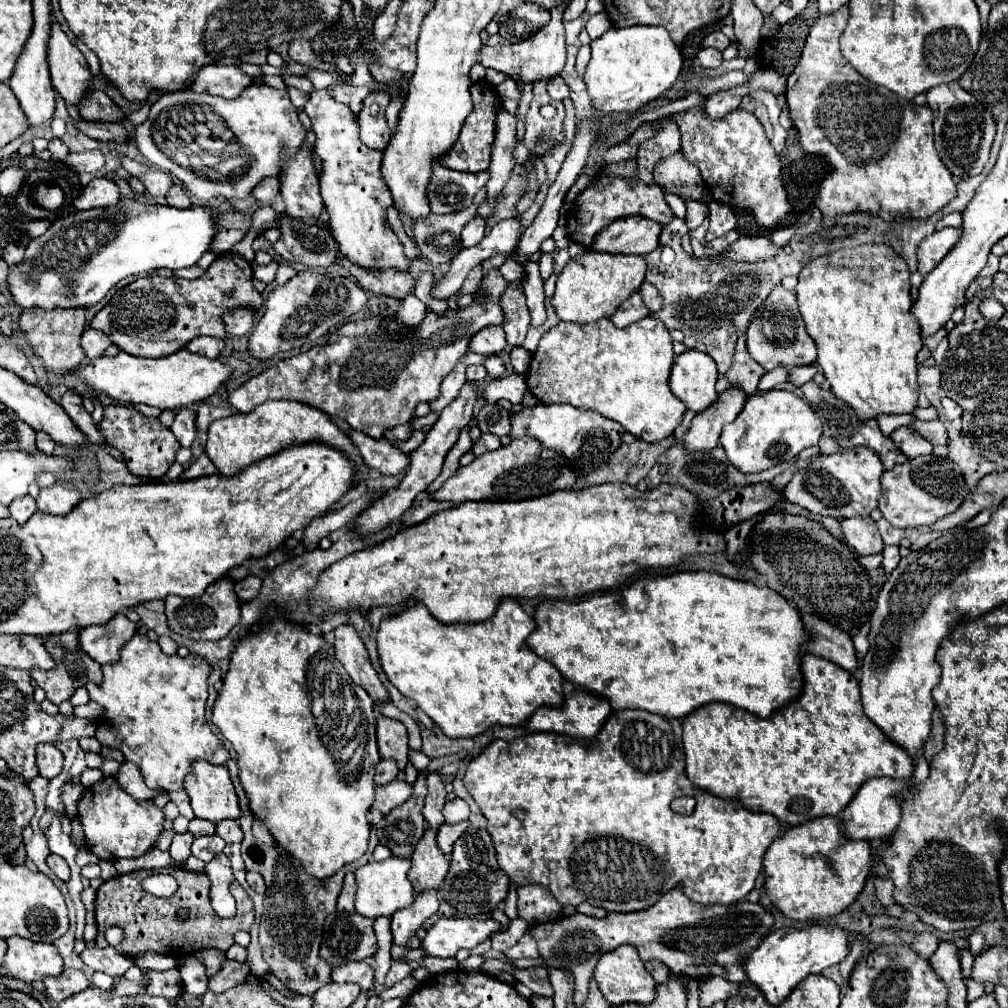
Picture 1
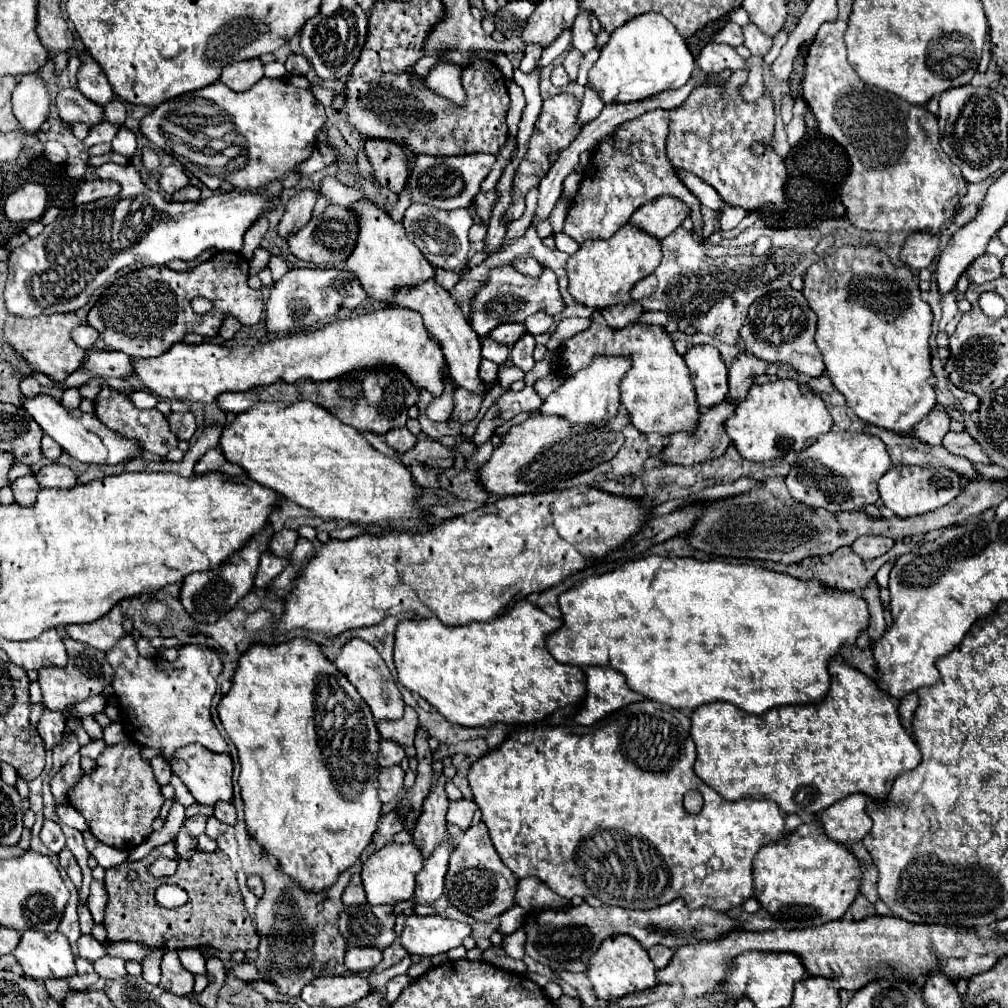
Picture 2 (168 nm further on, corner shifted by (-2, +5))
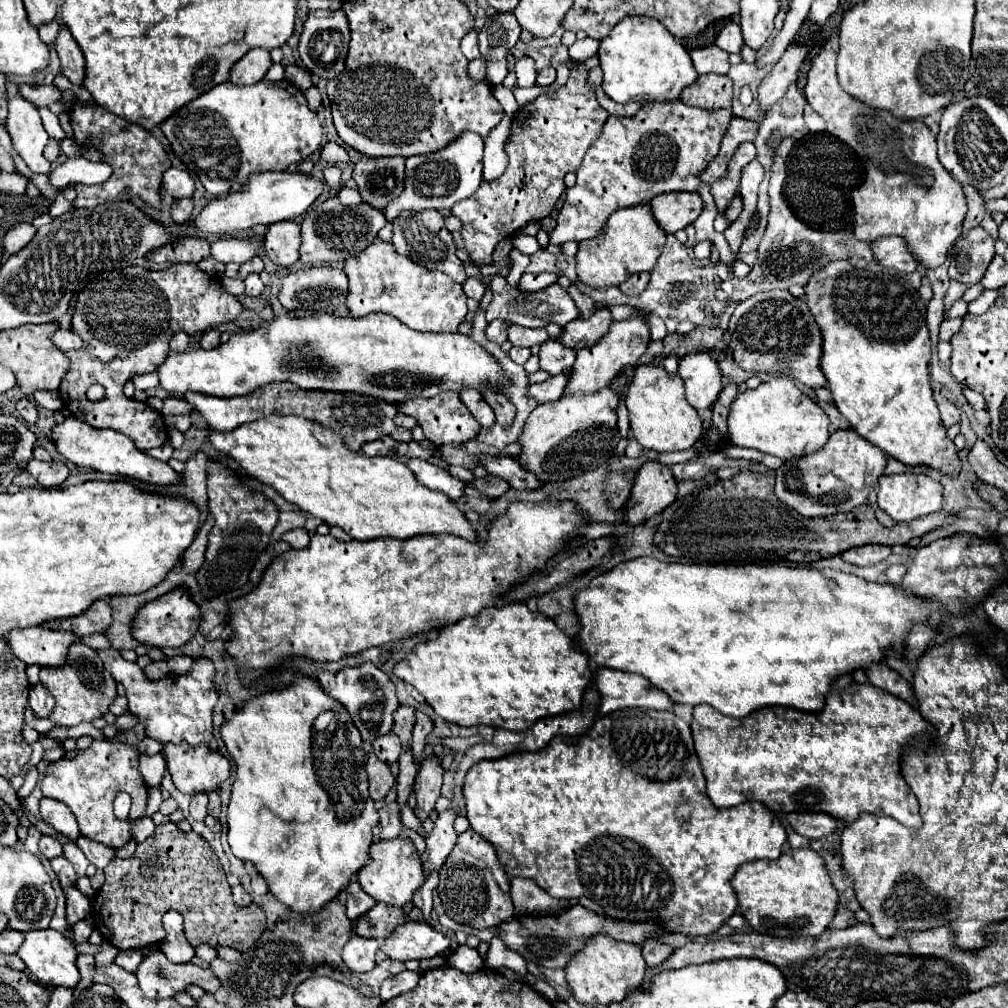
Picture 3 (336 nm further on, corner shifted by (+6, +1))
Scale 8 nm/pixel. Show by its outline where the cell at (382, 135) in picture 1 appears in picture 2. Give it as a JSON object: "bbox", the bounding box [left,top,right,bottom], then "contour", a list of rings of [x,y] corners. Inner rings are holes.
{"bbox":[365,140,407,194],"contour":[[[367,140],[365,152],[373,164],[379,186],[399,194],[407,180],[407,158],[401,146],[389,140]]]}

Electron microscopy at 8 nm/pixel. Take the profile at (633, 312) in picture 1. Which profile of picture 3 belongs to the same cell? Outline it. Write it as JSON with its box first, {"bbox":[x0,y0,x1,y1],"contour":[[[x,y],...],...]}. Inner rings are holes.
{"bbox":[557,308,611,350],"contour":[[[607,308],[597,310],[591,318],[583,320],[573,320],[565,326],[563,334],[557,338],[557,342],[561,342],[565,348],[573,348],[573,350],[581,350],[587,348],[591,344],[595,344],[599,340],[599,336],[603,336],[609,330],[611,324],[611,314]]]}

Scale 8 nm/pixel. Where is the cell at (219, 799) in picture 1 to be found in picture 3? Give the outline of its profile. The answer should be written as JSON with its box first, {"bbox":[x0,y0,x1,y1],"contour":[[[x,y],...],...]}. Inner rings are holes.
{"bbox":[163,744,229,794],"contour":[[[167,744],[163,754],[175,786],[185,794],[213,792],[229,778],[229,760],[207,744]]]}

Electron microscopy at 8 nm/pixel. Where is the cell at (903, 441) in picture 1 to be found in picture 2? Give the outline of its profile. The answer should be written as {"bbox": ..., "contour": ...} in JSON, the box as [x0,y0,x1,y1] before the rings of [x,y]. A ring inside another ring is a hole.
{"bbox":[913,410,949,444],"contour":[[[931,410],[913,430],[913,436],[927,444],[941,444],[945,432],[949,432],[949,416],[941,410]]]}

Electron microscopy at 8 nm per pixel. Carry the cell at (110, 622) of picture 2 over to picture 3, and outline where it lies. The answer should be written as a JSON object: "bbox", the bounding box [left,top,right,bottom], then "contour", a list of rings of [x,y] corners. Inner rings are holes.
{"bbox":[43,600,111,636],"contour":[[[95,600],[91,608],[87,608],[87,612],[83,612],[81,616],[73,616],[73,620],[49,620],[49,624],[43,626],[55,630],[71,630],[77,636],[89,636],[103,634],[109,624],[111,624],[109,604],[105,600]]]}

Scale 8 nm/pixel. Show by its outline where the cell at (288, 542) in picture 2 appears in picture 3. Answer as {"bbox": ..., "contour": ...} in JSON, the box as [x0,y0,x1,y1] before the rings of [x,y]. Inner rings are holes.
{"bbox":[283,528,309,548],"contour":[[[295,528],[283,534],[283,540],[291,544],[291,548],[305,548],[309,544],[309,534],[305,528]]]}

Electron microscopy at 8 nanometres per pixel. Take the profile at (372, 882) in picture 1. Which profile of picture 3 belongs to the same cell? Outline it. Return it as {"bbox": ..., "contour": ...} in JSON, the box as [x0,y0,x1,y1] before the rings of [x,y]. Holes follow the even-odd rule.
{"bbox":[359,838,425,906],"contour":[[[391,838],[391,840],[379,840],[373,842],[371,848],[371,864],[367,864],[359,874],[361,888],[373,896],[377,902],[385,902],[389,906],[405,906],[411,902],[413,892],[423,886],[425,874],[421,866],[419,852],[415,850],[413,842],[409,838]]]}

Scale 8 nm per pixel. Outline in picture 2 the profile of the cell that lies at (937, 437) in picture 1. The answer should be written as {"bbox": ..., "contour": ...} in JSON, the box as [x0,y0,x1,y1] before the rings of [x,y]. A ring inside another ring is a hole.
{"bbox":[945,432,989,464],"contour":[[[947,432],[945,434],[945,448],[951,454],[963,456],[971,462],[981,462],[981,464],[989,464],[989,458],[985,456],[985,452],[981,450],[981,446],[967,434],[967,432]]]}

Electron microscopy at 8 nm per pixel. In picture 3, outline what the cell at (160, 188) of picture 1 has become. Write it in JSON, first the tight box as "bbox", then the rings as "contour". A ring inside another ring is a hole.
{"bbox":[163,168,195,200],"contour":[[[169,168],[163,174],[163,190],[167,194],[171,194],[175,200],[179,200],[179,198],[193,198],[195,184],[193,184],[193,178],[185,170]]]}

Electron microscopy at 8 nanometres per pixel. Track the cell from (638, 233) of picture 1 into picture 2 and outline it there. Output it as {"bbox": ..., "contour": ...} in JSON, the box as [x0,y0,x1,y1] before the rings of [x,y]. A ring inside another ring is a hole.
{"bbox":[629,196,689,240],"contour":[[[663,196],[637,208],[629,224],[657,240],[663,240],[675,228],[681,226],[687,214],[689,214],[689,208],[685,208],[685,204],[681,204],[679,200],[673,200],[671,196]]]}

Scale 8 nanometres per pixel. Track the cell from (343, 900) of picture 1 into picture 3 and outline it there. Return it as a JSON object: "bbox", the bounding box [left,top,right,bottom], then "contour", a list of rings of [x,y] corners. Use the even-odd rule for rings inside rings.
{"bbox":[347,878,377,920],"contour":[[[353,878],[351,884],[347,886],[347,916],[349,920],[357,920],[361,918],[365,912],[369,912],[377,902],[365,894],[365,890],[361,890],[361,884]]]}

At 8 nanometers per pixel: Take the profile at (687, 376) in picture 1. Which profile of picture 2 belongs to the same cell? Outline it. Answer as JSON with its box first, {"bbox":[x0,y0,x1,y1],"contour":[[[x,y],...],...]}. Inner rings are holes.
{"bbox":[683,346,727,408],"contour":[[[691,346],[689,352],[683,356],[689,370],[693,370],[691,380],[697,392],[699,406],[711,408],[727,398],[727,368],[717,352],[717,348],[705,346]]]}

